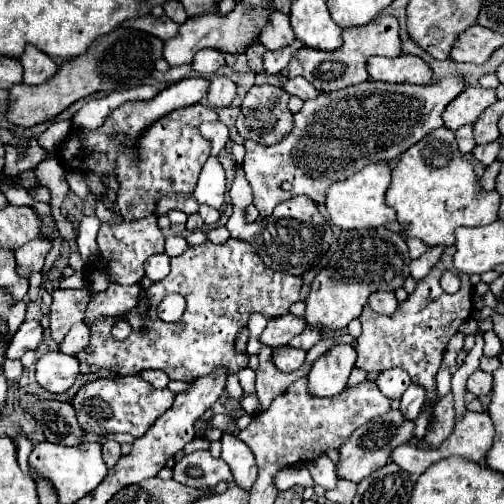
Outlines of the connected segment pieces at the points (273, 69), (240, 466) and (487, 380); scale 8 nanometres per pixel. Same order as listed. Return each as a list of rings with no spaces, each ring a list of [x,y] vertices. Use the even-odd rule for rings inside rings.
[[[289,44],[289,46],[279,48],[279,50],[273,50],[273,52],[269,52],[269,50],[267,50],[267,52],[263,54],[263,68],[265,68],[265,72],[267,72],[267,74],[271,74],[271,76],[279,74],[279,72],[289,64],[291,54],[293,54],[293,52],[297,52],[299,48],[303,48],[303,44],[297,44],[297,46]]]
[[[225,434],[221,438],[221,442],[223,442],[221,458],[229,464],[235,484],[243,490],[249,490],[257,476],[255,458],[251,456],[251,450],[247,448],[247,444],[243,444],[239,438],[235,438],[231,434]]]
[[[475,370],[467,380],[467,390],[473,392],[477,398],[483,398],[493,388],[493,374],[487,374],[483,370]]]

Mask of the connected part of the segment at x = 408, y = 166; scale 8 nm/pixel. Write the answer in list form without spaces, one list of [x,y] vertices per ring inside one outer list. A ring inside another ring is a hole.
[[[443,126],[401,156],[391,170],[385,202],[395,208],[397,222],[407,238],[419,238],[427,246],[451,246],[455,244],[455,228],[491,224],[497,220],[499,192],[481,190],[477,180],[483,172],[485,168],[475,158],[459,152],[455,134]]]

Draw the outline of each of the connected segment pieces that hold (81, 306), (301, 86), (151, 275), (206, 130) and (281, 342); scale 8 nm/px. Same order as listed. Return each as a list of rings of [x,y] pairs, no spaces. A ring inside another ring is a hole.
[[[85,282],[83,288],[75,290],[53,290],[53,304],[49,308],[49,332],[57,344],[65,338],[75,322],[83,322],[91,296],[103,290],[107,290],[107,286],[95,286],[95,282]]]
[[[289,78],[289,80],[285,80],[279,88],[283,88],[287,94],[291,94],[291,96],[299,96],[299,98],[303,98],[303,100],[309,100],[309,98],[315,98],[317,94],[319,94],[319,90],[315,90],[311,84],[307,84],[307,80],[303,80],[303,78]]]
[[[155,254],[151,256],[151,260],[147,260],[145,264],[145,276],[151,282],[159,282],[167,276],[169,272],[169,256],[167,254]]]
[[[215,120],[215,122],[205,122],[205,124],[201,124],[199,126],[199,130],[201,130],[201,134],[211,142],[211,152],[215,152],[215,156],[225,148],[225,144],[227,144],[227,140],[229,140],[229,130],[227,130],[227,126],[223,124],[223,122],[219,122],[219,120]]]
[[[283,314],[277,318],[271,318],[267,322],[267,328],[261,332],[259,342],[265,346],[285,346],[289,340],[293,340],[295,336],[299,336],[305,330],[303,318],[295,316],[295,314]]]

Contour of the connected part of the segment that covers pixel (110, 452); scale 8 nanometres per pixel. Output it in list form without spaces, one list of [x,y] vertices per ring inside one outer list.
[[[107,440],[103,444],[103,460],[107,464],[107,468],[113,468],[117,464],[117,460],[121,458],[121,452],[119,452],[119,442],[115,440]]]

